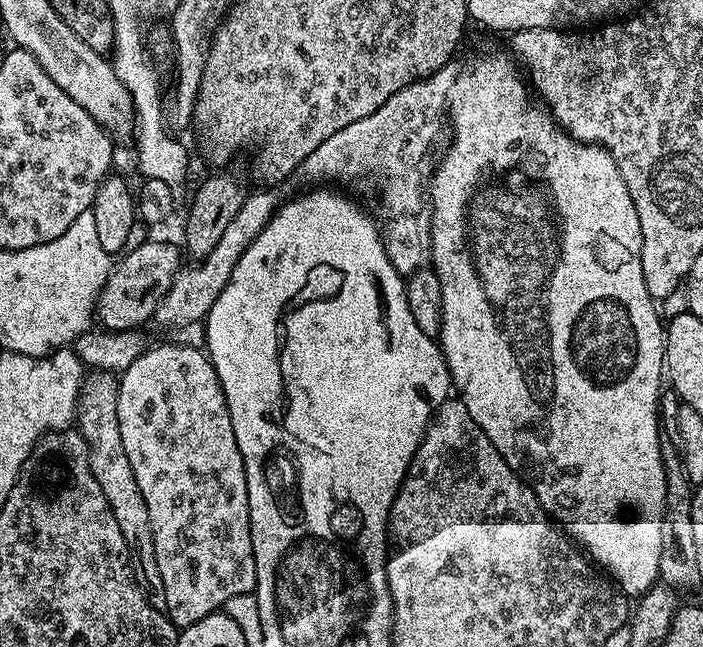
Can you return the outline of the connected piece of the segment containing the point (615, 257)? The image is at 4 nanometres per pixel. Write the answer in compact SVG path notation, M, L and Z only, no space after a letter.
M508 56L478 57L469 68L458 72L448 92L446 116L453 124L452 145L441 158L436 173L434 168L430 176L430 268L441 283L440 352L452 376L455 395L464 403L466 410L470 410L470 418L478 422L486 438L494 442L498 454L502 454L505 462L531 484L532 493L545 512L562 525L563 531L611 577L616 587L629 598L639 598L649 592L662 576L664 507L668 504L668 472L664 469L664 452L660 449L660 380L662 384L666 376L666 328L662 320L660 324L657 305L646 290L646 278L642 274L642 226L638 222L638 210L634 210L630 190L626 190L626 182L622 182L622 174L612 155L598 144L575 140L557 124L551 112L536 112L528 97L529 85L517 61Z

